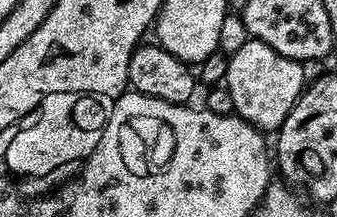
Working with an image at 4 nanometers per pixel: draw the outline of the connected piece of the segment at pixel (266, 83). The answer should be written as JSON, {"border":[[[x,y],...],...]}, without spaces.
{"border":[[[248,38],[247,43],[228,58],[225,89],[231,98],[234,114],[261,132],[278,132],[285,117],[289,117],[293,105],[299,100],[304,86],[303,63],[282,56],[261,40]]]}

